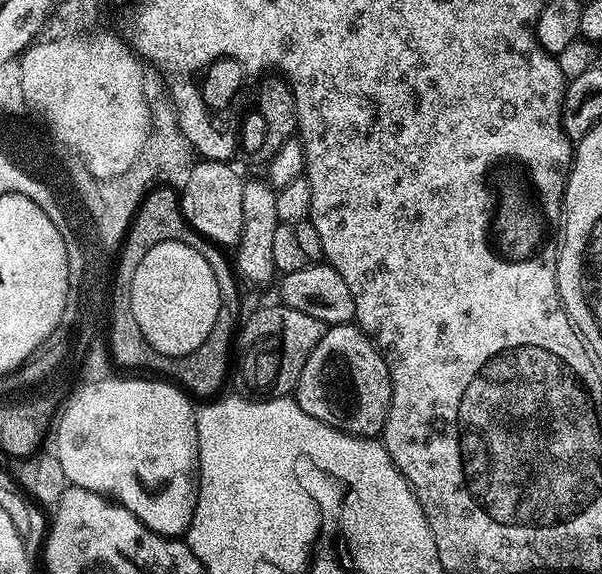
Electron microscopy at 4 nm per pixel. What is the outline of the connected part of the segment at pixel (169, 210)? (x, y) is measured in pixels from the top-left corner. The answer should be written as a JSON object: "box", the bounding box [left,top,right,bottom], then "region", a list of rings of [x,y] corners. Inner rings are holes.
{"box":[109,187,239,399],"region":[[[155,187],[148,192],[139,204],[135,218],[131,226],[127,228],[127,235],[121,242],[121,248],[117,262],[122,268],[118,274],[119,287],[110,294],[109,302],[109,329],[115,333],[115,350],[109,353],[110,360],[116,361],[118,368],[123,371],[155,370],[160,375],[166,375],[174,379],[184,390],[190,391],[196,398],[211,399],[223,385],[227,377],[227,360],[233,357],[233,338],[237,333],[239,317],[239,285],[236,270],[222,248],[215,242],[202,237],[198,231],[185,219],[181,197],[178,192],[174,193],[171,187]],[[162,241],[186,241],[193,246],[205,259],[209,259],[209,267],[213,267],[213,275],[217,275],[217,283],[223,298],[221,299],[221,311],[217,315],[217,323],[209,335],[207,342],[197,351],[193,351],[187,357],[168,357],[166,360],[156,349],[149,347],[145,335],[141,335],[141,327],[132,319],[133,307],[131,306],[131,291],[129,283],[133,283],[133,271],[137,271],[137,263],[145,259],[145,255],[157,243]]]}

